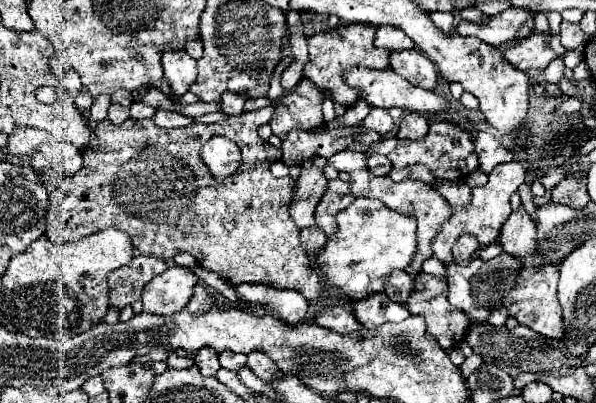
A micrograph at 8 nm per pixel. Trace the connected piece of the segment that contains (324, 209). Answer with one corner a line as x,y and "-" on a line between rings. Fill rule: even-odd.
331,179
315,209
317,227
321,227
327,235
333,235
337,231
337,213
341,213
345,207
349,207
353,203
353,199
355,197
353,197
347,181

